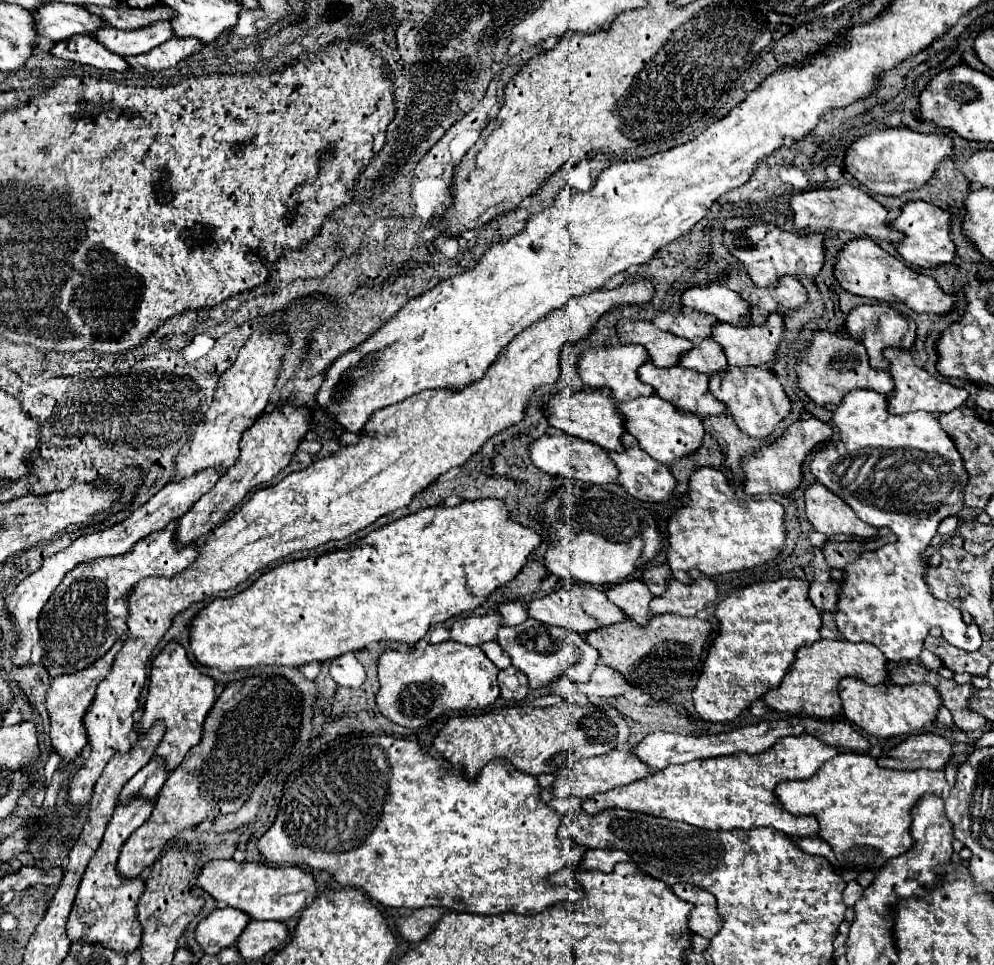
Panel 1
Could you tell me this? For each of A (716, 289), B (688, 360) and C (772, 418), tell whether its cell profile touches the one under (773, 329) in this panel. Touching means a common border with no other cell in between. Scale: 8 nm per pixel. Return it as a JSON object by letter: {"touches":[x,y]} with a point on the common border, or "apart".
{"A":{"touches":[733,324]},"B":{"touches":[722,350]},"C":{"touches":[750,365]}}

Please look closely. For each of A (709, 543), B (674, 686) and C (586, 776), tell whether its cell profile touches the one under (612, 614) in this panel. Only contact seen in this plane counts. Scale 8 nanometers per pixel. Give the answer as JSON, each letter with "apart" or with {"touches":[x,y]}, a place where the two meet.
{"A":"apart","B":{"touches":[604,625]},"C":"apart"}

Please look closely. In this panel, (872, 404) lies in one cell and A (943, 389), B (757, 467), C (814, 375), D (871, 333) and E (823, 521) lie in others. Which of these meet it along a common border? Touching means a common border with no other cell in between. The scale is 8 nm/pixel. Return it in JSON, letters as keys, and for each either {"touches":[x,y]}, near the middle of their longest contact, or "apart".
{"A":{"touches":[906,413]},"B":{"touches":[824,441]},"C":{"touches":[856,389]},"D":"apart","E":{"touches":[846,504]}}

